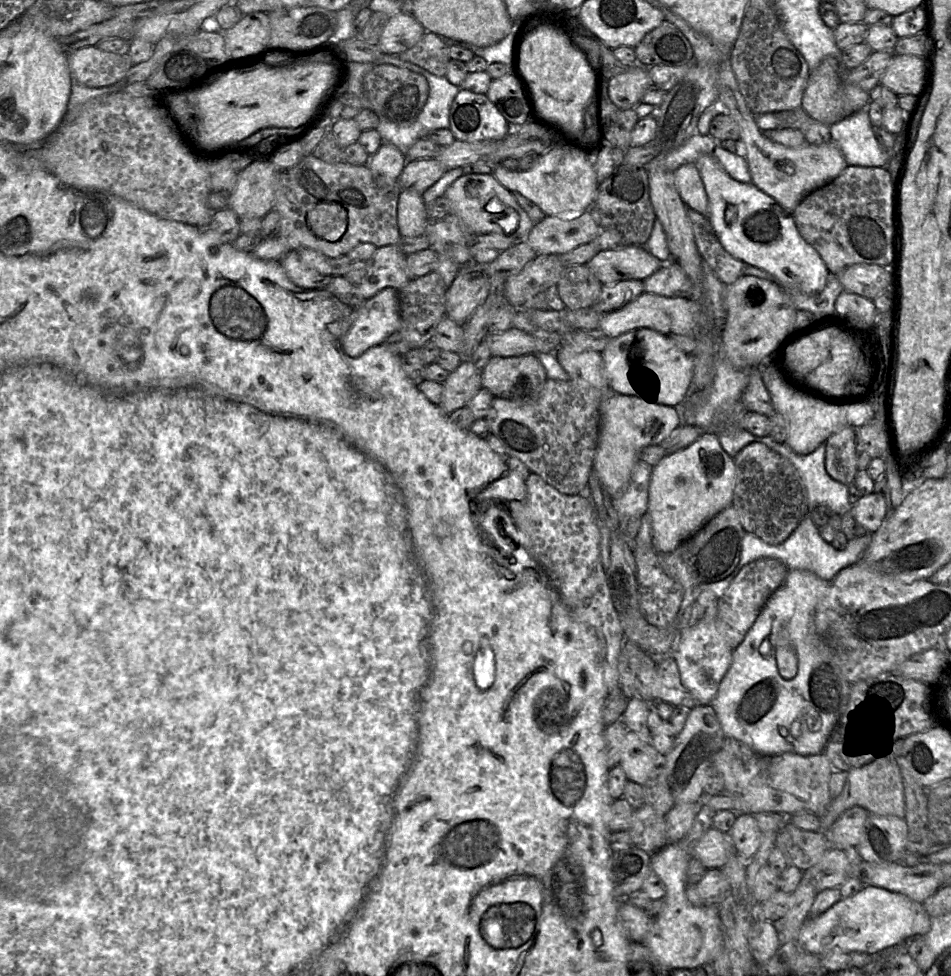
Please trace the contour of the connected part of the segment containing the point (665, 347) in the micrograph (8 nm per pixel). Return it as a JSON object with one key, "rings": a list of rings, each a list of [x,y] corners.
{"rings":[[[640,328],[611,338],[601,353],[610,389],[649,403],[680,407],[688,397],[694,373],[692,356],[684,353],[669,337]]]}

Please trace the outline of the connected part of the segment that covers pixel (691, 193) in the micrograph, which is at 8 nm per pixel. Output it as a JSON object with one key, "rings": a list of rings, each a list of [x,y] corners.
{"rings":[[[695,163],[677,168],[674,171],[674,182],[686,206],[708,217],[708,197]]]}

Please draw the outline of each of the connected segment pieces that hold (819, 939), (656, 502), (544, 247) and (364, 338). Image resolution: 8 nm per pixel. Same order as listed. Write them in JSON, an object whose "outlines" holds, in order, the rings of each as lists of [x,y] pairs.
{"outlines":[[[[864,885],[854,896],[841,899],[819,916],[808,917],[799,932],[797,946],[816,956],[834,948],[846,953],[864,952],[874,955],[924,936],[931,928],[931,920],[922,903],[901,893]]],[[[703,433],[688,447],[668,453],[652,468],[647,513],[651,518],[651,539],[659,553],[674,551],[699,531],[712,517],[732,505],[735,465],[721,447],[717,435]]],[[[589,209],[572,219],[546,216],[534,225],[526,242],[538,255],[560,255],[593,241],[600,231]]],[[[385,288],[356,309],[353,323],[342,338],[342,348],[348,356],[361,356],[399,330],[398,292],[395,288]]]]}

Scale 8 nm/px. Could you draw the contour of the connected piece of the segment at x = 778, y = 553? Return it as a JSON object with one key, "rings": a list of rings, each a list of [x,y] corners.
{"rings":[[[805,516],[789,537],[778,545],[767,544],[757,536],[746,532],[742,540],[740,560],[733,572],[720,581],[699,584],[685,590],[680,604],[680,611],[684,611],[689,605],[694,603],[698,596],[706,590],[712,591],[717,598],[720,598],[726,592],[740,570],[748,563],[760,558],[774,558],[783,562],[789,569],[809,571],[816,574],[821,579],[831,581],[843,569],[862,561],[871,540],[872,534],[867,533],[866,535],[857,536],[848,540],[845,549],[837,550],[822,538],[819,527],[809,516]]]}

